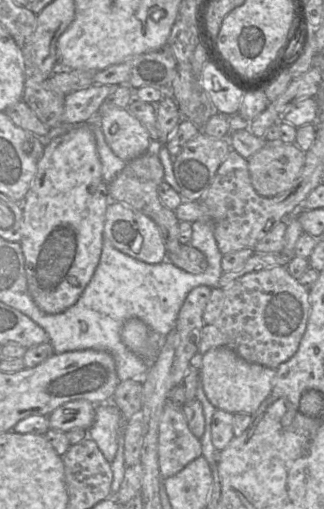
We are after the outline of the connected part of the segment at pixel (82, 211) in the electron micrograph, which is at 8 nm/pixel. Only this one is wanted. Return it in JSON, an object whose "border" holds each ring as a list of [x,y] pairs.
{"border":[[[92,123],[78,124],[46,144],[31,187],[21,202],[23,223],[20,240],[28,289],[34,302],[43,312],[64,312],[79,300],[89,284],[100,261],[105,215],[110,202],[108,184],[103,179]]]}

